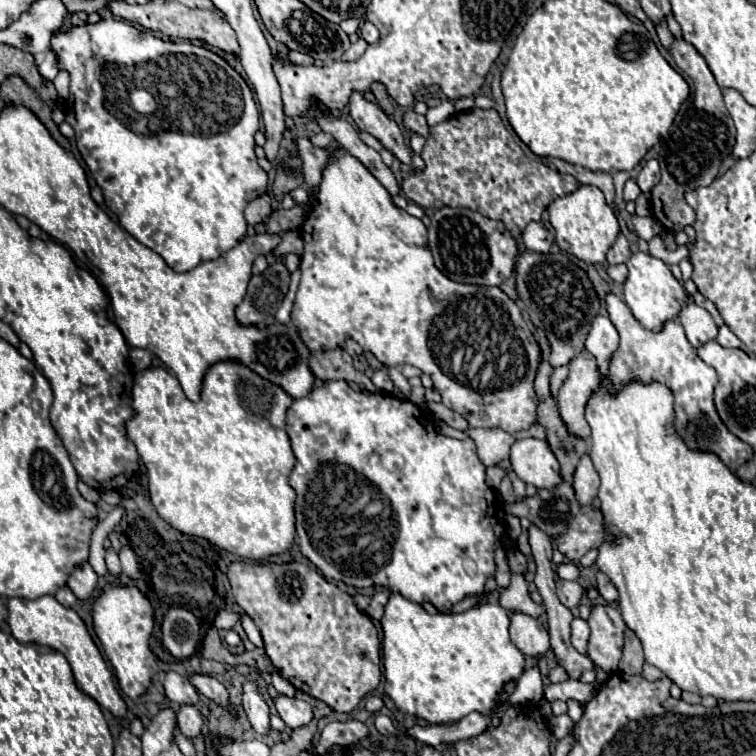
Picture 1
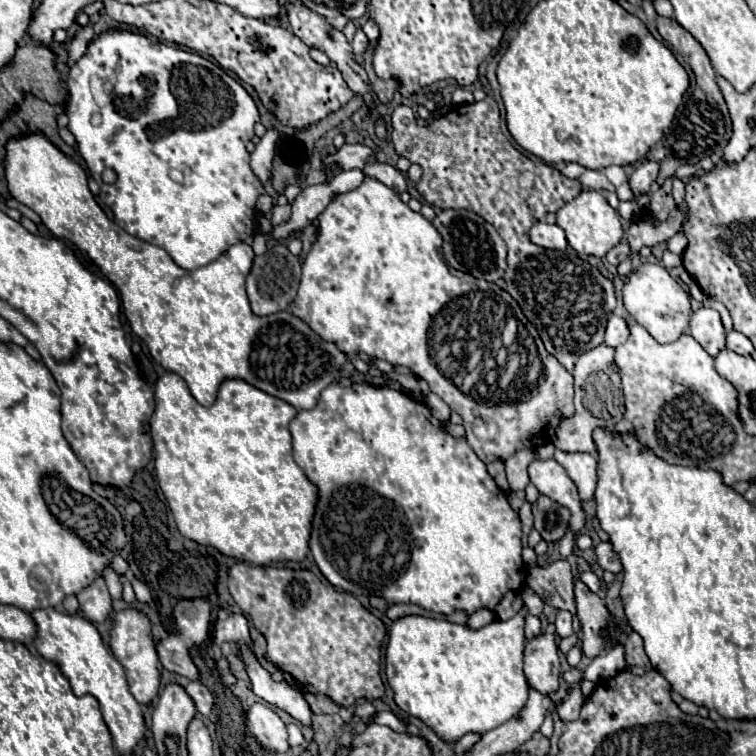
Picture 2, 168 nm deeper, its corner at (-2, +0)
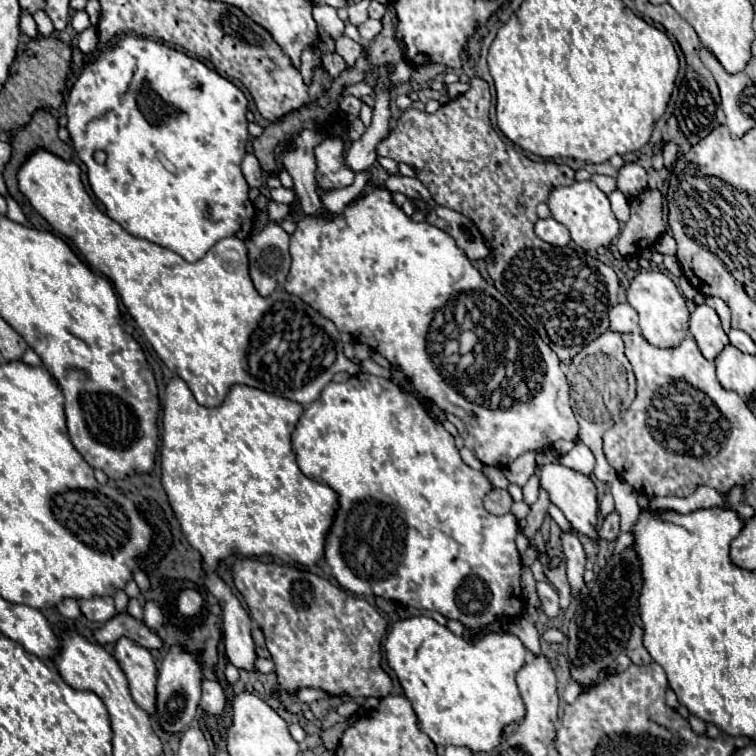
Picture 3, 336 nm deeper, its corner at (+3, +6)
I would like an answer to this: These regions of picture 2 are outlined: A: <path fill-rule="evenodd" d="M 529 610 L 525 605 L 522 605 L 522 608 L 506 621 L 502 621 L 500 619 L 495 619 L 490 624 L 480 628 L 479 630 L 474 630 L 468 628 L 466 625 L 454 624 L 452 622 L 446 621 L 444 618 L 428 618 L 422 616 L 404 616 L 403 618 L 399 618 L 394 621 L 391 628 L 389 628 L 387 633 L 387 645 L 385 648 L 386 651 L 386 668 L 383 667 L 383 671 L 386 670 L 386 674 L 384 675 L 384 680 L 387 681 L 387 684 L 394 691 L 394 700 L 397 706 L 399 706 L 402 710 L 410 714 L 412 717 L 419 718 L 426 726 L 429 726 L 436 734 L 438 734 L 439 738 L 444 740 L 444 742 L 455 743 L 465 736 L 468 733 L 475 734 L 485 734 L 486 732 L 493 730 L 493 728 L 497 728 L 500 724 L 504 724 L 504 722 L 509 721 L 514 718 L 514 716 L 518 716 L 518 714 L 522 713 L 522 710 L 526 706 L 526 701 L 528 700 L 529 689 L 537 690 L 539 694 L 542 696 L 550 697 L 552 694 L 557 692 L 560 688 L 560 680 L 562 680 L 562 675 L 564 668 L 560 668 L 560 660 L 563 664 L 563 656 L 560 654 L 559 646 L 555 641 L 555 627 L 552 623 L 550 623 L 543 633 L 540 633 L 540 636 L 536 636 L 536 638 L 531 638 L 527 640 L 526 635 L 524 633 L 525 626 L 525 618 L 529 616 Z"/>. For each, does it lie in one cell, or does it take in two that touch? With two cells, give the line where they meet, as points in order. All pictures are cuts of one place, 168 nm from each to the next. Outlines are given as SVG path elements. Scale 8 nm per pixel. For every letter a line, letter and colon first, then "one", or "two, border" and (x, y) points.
A: two, border (527, 640), (522, 653), (522, 673), (529, 688)

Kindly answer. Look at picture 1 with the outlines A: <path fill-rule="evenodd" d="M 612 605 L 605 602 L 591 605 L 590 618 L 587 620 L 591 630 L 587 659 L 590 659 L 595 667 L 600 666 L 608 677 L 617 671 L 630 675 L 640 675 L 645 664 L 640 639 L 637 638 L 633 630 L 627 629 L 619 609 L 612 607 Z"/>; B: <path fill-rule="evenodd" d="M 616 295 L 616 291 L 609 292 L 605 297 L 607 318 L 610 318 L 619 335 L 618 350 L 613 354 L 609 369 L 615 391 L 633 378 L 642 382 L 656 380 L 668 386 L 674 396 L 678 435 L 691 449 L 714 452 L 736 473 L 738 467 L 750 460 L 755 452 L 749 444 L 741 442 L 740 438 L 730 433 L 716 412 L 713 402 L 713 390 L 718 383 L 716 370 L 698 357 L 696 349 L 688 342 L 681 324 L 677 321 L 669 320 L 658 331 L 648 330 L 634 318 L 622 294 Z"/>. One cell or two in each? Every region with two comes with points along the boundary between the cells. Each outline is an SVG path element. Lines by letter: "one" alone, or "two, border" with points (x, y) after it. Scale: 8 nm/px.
A: two, border (627, 629), (624, 632), (622, 654), (618, 663), (619, 670)
B: one

